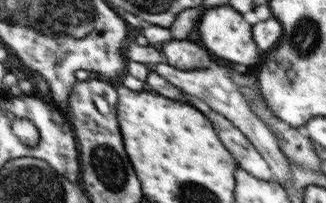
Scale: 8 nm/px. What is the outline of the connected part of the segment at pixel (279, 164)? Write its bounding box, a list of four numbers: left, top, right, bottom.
[150,63,291,185]

